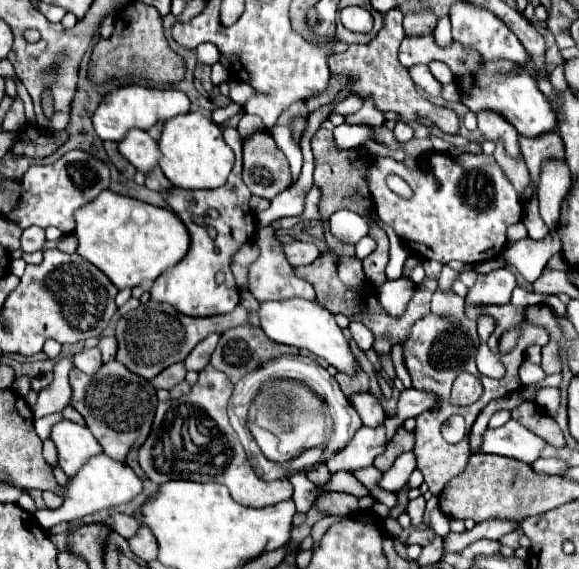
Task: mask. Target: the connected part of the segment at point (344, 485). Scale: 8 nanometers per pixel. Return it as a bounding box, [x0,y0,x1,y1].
[323,471,371,498]

